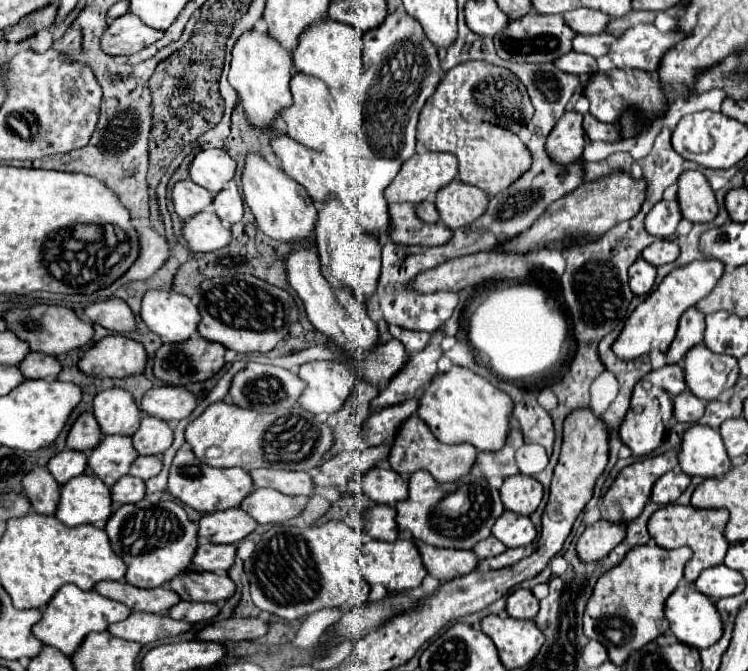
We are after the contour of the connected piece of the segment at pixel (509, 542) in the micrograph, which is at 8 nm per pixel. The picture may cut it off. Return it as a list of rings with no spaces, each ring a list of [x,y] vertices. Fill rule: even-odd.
[[[505,511],[493,525],[493,535],[505,545],[505,547],[523,547],[529,545],[537,531],[531,523],[529,517],[517,515],[517,513],[509,513]]]

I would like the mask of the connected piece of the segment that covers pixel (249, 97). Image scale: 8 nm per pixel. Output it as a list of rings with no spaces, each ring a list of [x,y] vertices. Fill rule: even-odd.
[[[249,29],[237,39],[231,51],[229,83],[239,93],[249,123],[261,129],[273,127],[271,123],[279,117],[279,111],[291,105],[291,91],[289,91],[291,67],[293,67],[291,53],[287,53],[287,49],[283,49],[267,31]]]

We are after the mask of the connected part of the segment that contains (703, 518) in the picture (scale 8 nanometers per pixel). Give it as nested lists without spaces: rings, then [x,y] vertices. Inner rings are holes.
[[[669,503],[659,507],[649,521],[649,533],[653,537],[653,541],[657,545],[661,545],[663,549],[675,549],[675,547],[683,547],[689,545],[693,551],[693,557],[687,561],[685,565],[685,579],[689,583],[693,583],[699,573],[707,567],[719,565],[723,563],[725,551],[729,547],[729,541],[725,539],[723,531],[725,531],[725,523],[729,519],[727,509],[695,509],[693,505],[679,505],[679,503]]]

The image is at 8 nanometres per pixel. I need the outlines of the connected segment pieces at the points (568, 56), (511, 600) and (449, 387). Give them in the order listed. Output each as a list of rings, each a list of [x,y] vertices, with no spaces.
[[[571,51],[571,53],[565,53],[563,57],[559,57],[559,61],[555,61],[555,67],[565,71],[565,73],[585,75],[585,73],[595,73],[597,71],[597,61],[591,55]]]
[[[515,589],[507,595],[507,613],[517,619],[533,619],[539,611],[537,597],[527,589]]]
[[[453,365],[447,373],[433,377],[419,397],[417,415],[429,425],[441,443],[471,443],[477,451],[497,451],[505,443],[511,409],[513,401],[505,391],[497,389],[471,369]]]

